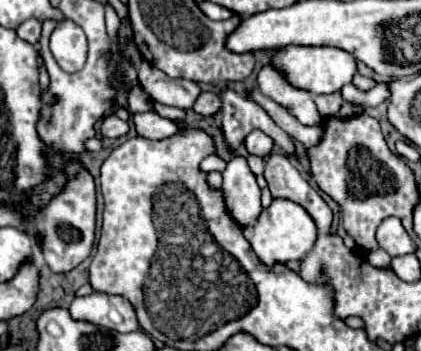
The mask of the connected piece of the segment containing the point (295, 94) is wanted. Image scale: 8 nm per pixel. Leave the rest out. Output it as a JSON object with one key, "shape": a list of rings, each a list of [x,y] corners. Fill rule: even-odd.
{"shape":[[[271,62],[265,64],[259,72],[259,90],[285,106],[301,124],[315,126],[321,122],[321,114],[313,102],[313,94],[289,84],[287,76],[279,72]]]}

